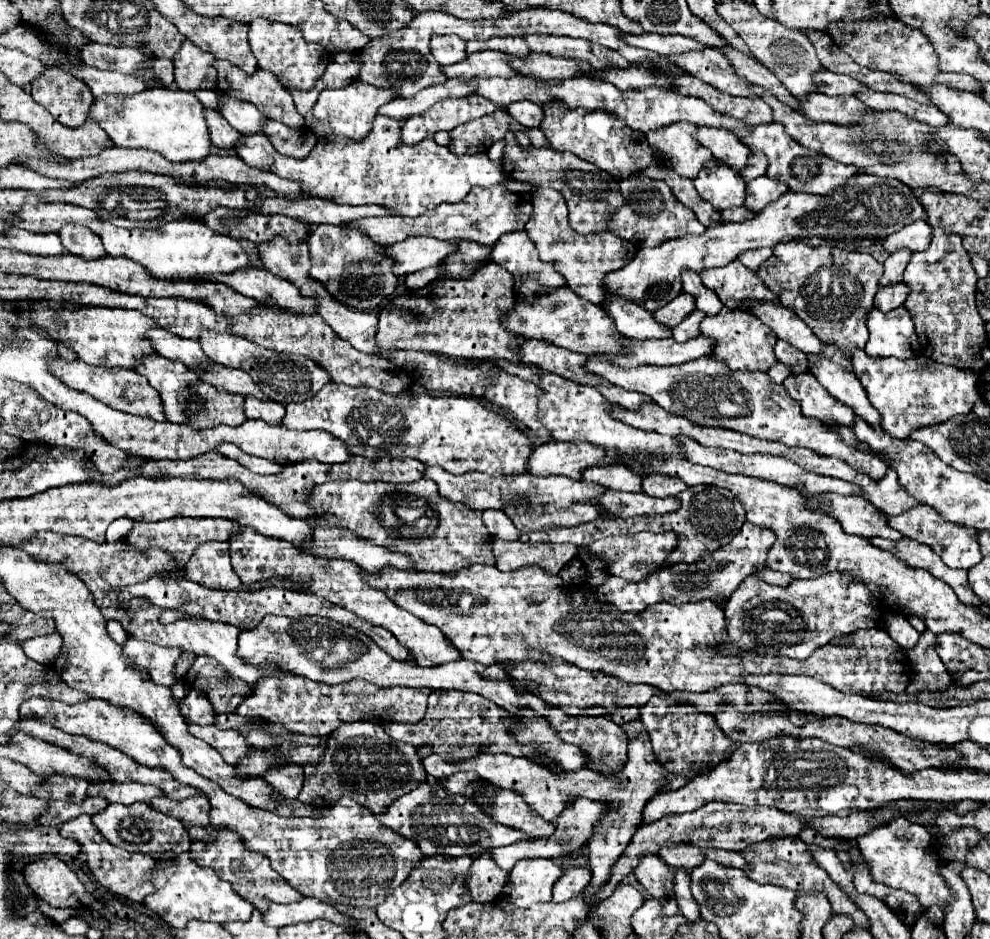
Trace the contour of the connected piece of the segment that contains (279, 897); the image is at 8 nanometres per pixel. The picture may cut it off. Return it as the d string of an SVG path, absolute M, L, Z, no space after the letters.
M221 829L221 833L215 835L215 843L207 845L207 843L193 843L191 849L191 859L195 859L199 865L203 867L211 867L223 881L229 881L233 885L233 889L247 899L249 903L255 905L255 909L263 911L267 905L259 903L259 897L273 901L273 903L293 903L293 901L301 901L303 895L289 887L289 883L285 883L285 879L281 879L281 875L277 875L271 869L269 859L265 859L261 853L257 851L249 851L243 843L243 839L235 833L235 831L225 831Z

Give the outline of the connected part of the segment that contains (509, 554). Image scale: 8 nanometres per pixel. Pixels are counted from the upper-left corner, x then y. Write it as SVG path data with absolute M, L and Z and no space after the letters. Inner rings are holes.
M493 541L493 555L497 559L495 567L499 571L517 571L521 567L537 565L549 575L559 575L559 571L577 557L577 545L525 545L517 541Z

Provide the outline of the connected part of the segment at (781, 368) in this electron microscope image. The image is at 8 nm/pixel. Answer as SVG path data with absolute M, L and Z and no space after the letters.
M777 363L777 365L773 365L773 367L767 371L767 375L773 379L773 383L783 383L789 373L791 373L789 367L783 365L783 363Z

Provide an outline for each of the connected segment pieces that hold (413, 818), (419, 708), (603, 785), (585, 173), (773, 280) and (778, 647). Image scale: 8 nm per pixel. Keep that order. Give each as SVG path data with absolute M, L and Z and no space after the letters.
M421 783L421 787L415 787L413 791L401 795L401 799L395 799L385 813L379 813L377 819L399 835L405 835L407 839L413 839L425 855L429 855L429 845L479 845L483 849L501 847L515 843L519 839L527 839L521 831L513 831L511 827L499 825L491 821L469 797L465 795L449 795L439 783Z
M273 675L267 679L261 679L257 683L257 689L253 691L251 697L247 697L235 713L253 717L261 715L267 717L275 725L283 725L285 729L301 735L329 735L333 733L341 721L401 721L401 723L417 723L423 719L427 711L427 697L429 689L411 689L411 687L377 687L367 681L349 681L349 683L339 683L339 685L325 685L325 683L309 681L301 675Z
M637 739L637 741L633 741L633 745L629 745L629 759L627 759L627 765L623 767L621 775L601 775L601 773L595 773L589 769L556 775L550 772L547 767L535 767L533 763L527 763L525 757L513 757L513 755L505 755L505 753L501 753L501 755L477 755L475 759L465 759L459 763L447 763L443 759L441 761L425 761L425 771L427 771L427 775L431 775L435 779L445 779L447 775L457 773L457 771L473 771L481 779L487 779L489 783L493 783L497 787L515 789L519 793L523 791L525 801L529 801L531 807L545 821L551 821L557 813L561 813L567 800L573 797L611 801L613 809L609 811L609 815L605 815L601 819L601 823L597 823L593 839L589 841L593 879L591 879L589 887L583 891L583 899L589 903L589 911L593 911L601 903L597 893L601 893L603 887L609 883L613 863L621 857L621 851L625 851L625 847L629 845L633 831L637 831L645 803L657 793L657 783L661 779L665 779L665 775L667 775L667 771L661 765L657 765L657 759L651 751L649 739L641 739L641 741Z
M513 133L505 135L505 143L507 143L505 157L503 157L505 177L525 181L533 187L557 189L565 197L567 207L569 207L569 225L579 235L605 233L613 211L617 211L617 207L625 205L625 199L623 199L619 185L617 185L617 179L611 177L609 173L605 173L603 169L595 167L593 163L587 163L573 153L559 153L559 151L553 151L549 147L543 147L543 149L533 147L529 151L525 151L521 147L515 147L517 141L515 141Z
M791 241L791 243L779 243L773 249L773 255L759 267L757 275L761 281L777 293L779 301L793 309L809 327L813 333L829 345L839 347L847 357L853 355L855 349L863 349L867 343L867 315L873 307L873 295L879 289L879 275L883 273L883 265L873 259L869 253L849 253L839 247L807 247L801 241Z
M827 573L807 581L793 579L789 587L761 583L757 575L749 575L725 605L729 641L713 647L713 651L719 655L757 651L759 655L807 659L817 647L827 645L837 635L877 627L879 617L881 609L873 593L863 583L853 583L851 577L841 573Z

